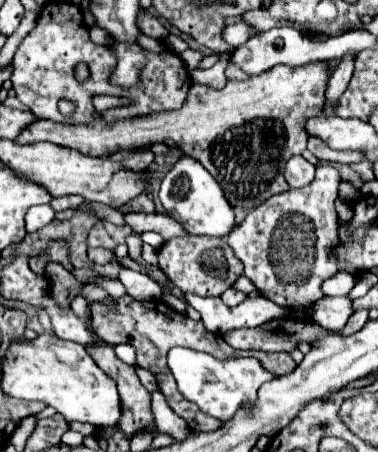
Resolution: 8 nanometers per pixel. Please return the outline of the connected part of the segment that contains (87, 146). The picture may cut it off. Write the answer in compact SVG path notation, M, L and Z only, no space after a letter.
M308 63L304 67L274 67L272 71L266 71L264 75L254 75L248 81L228 81L224 89L216 91L204 85L192 85L188 91L188 97L184 105L176 111L166 113L152 113L136 119L124 119L116 123L104 123L98 115L90 125L62 125L52 123L46 119L40 119L32 123L32 127L26 127L16 141L18 143L38 143L38 141L50 141L62 147L76 149L90 157L108 157L122 149L150 149L154 143L162 143L166 139L172 139L178 149L182 149L186 155L196 157L210 175L218 181L222 187L226 199L232 207L242 209L254 209L260 203L264 203L268 197L276 193L284 193L290 189L290 185L284 179L286 161L294 155L302 155L306 149L306 127L304 123L316 115L320 115L320 107L324 105L324 91L328 83L328 69L326 63Z

